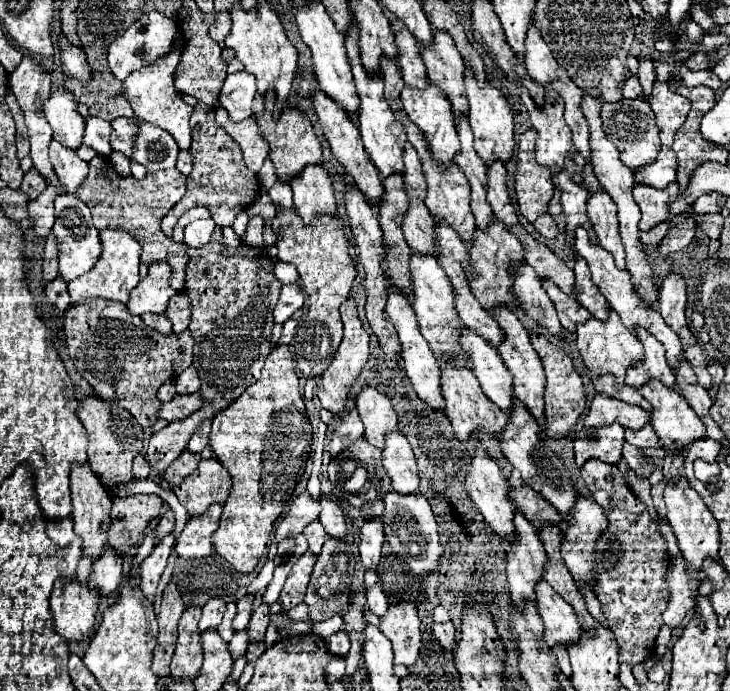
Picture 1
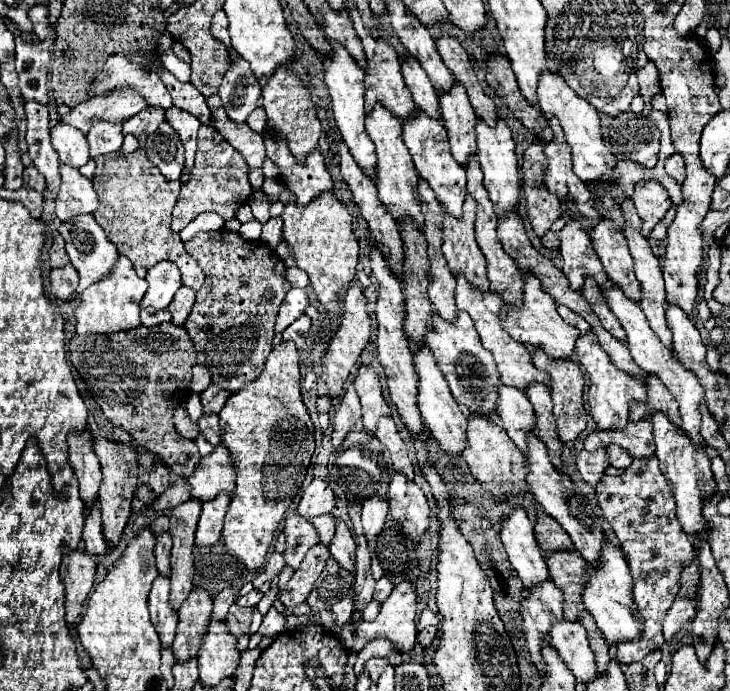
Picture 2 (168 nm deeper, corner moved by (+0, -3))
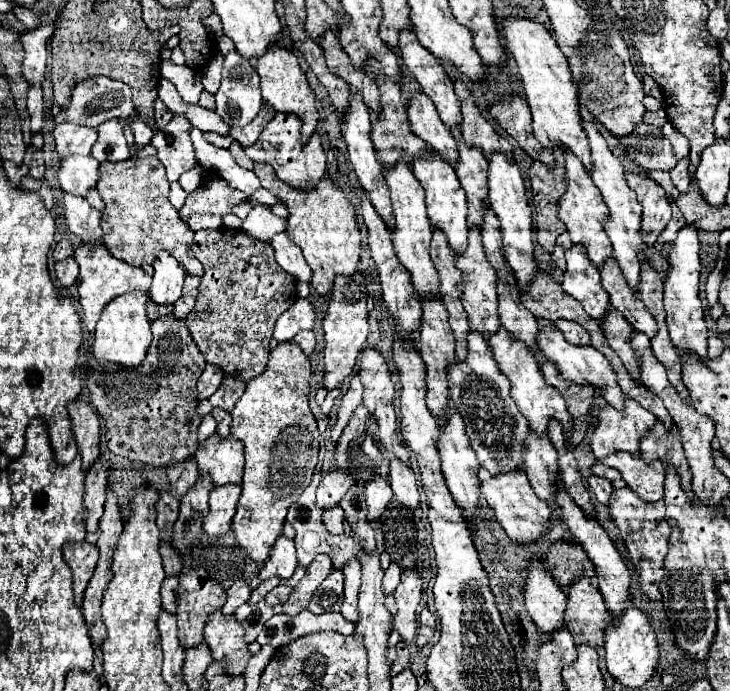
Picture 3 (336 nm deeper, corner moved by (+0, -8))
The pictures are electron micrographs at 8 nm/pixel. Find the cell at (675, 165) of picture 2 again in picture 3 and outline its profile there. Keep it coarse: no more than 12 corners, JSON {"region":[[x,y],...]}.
{"region":[[688,158],[670,170],[674,186],[686,194],[690,190]]}

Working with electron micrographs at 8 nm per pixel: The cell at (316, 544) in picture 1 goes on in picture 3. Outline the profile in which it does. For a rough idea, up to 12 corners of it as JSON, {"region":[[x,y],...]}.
{"region":[[342,508],[324,510],[328,532],[344,532]]}

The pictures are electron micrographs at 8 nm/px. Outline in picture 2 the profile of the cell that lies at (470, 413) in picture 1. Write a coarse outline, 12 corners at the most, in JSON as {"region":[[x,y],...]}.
{"region":[[466,415],[464,459],[496,499],[526,489],[526,459],[506,431]]}

